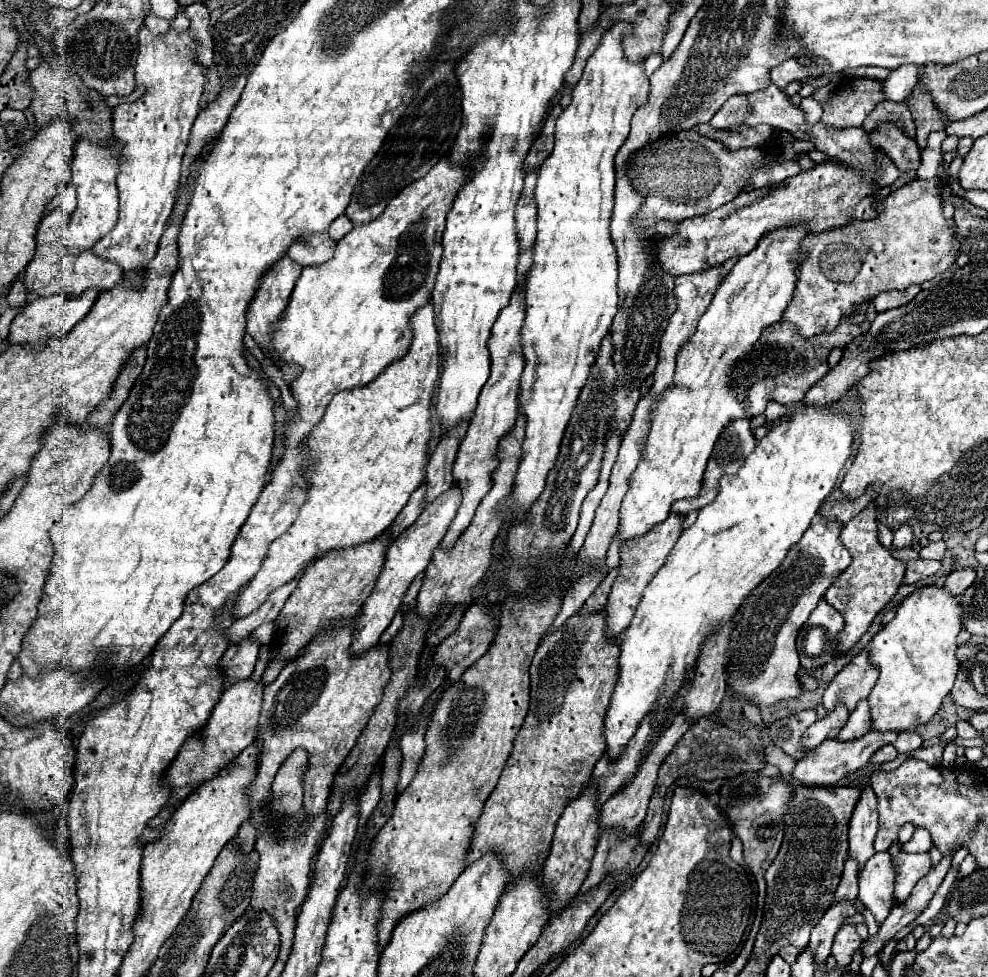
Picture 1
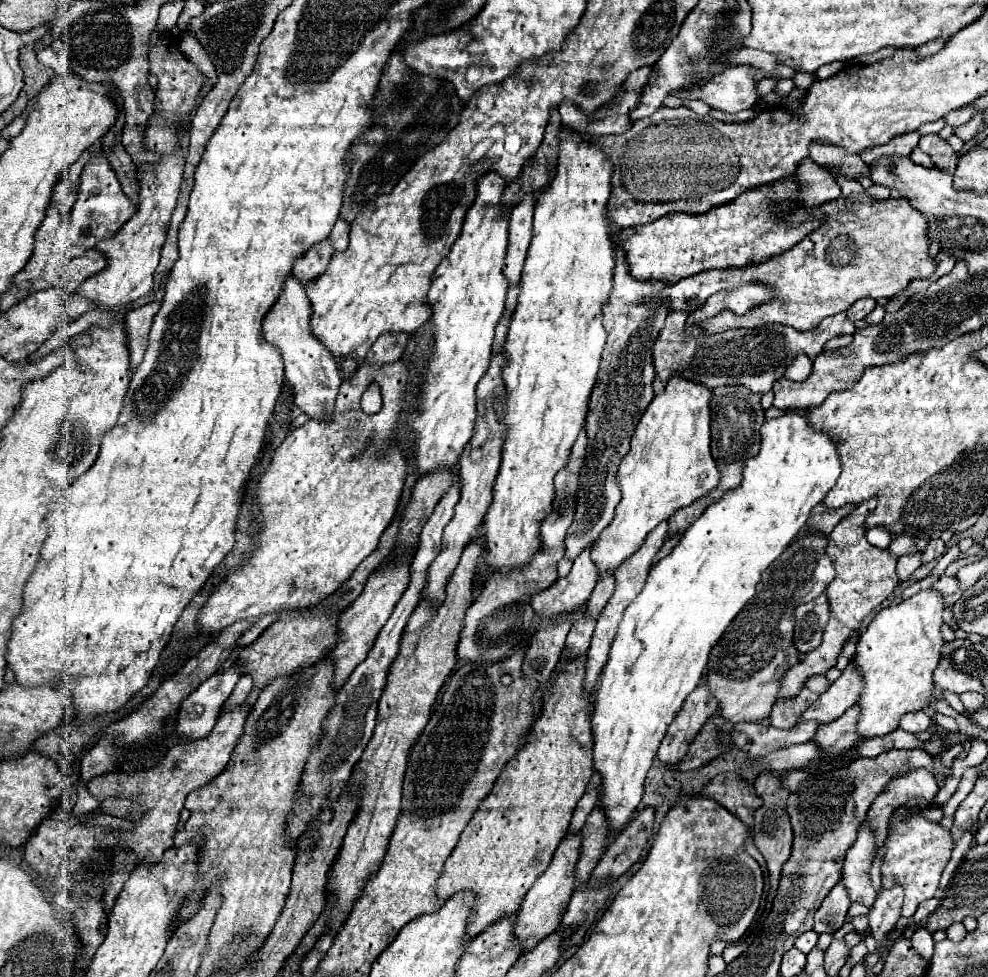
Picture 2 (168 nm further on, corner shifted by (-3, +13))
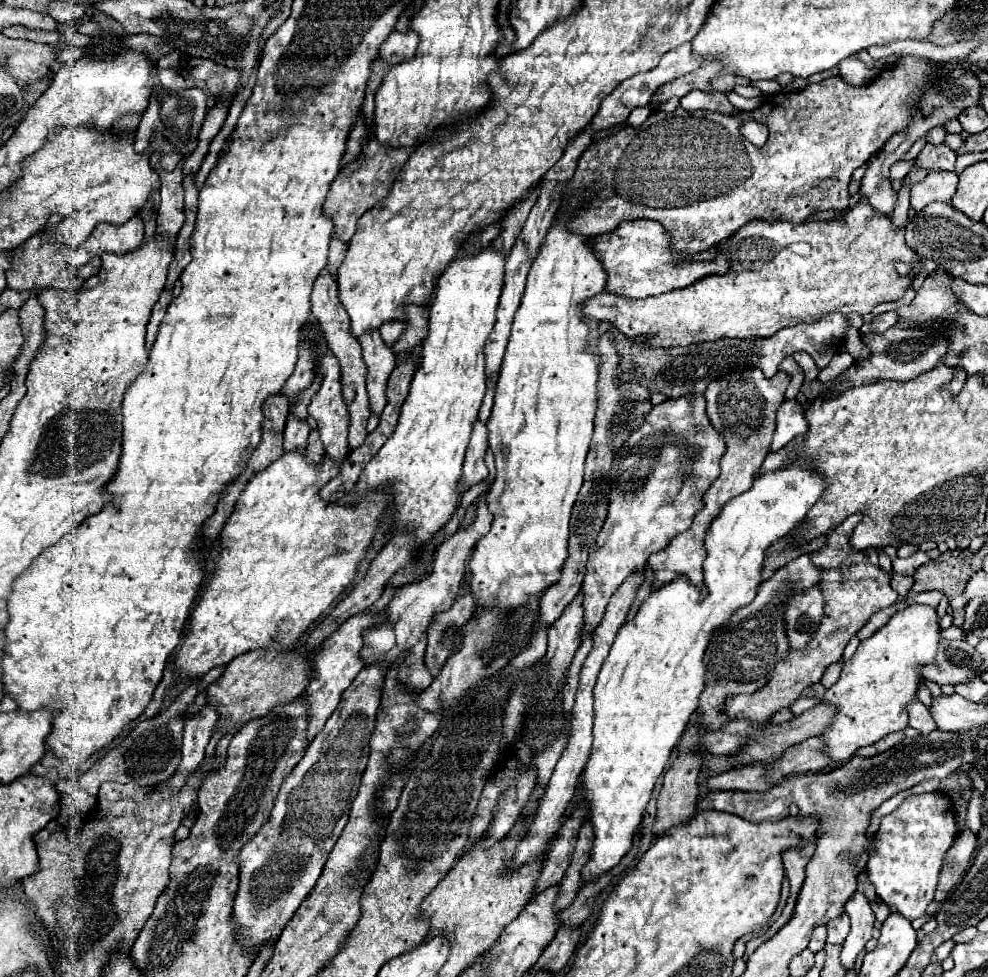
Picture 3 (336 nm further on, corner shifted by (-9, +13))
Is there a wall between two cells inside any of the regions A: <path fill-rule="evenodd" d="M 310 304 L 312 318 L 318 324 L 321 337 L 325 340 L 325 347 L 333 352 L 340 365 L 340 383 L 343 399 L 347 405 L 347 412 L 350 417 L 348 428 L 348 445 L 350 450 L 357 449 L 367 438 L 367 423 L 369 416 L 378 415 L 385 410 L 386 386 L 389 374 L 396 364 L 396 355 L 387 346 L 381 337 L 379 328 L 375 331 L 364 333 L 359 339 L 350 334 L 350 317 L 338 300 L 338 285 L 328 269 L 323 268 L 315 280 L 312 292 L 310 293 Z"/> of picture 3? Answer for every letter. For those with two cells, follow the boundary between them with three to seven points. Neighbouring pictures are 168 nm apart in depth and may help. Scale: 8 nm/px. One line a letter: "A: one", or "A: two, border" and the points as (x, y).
A: two, border (359, 339), (361, 357), (367, 368), (365, 388), (372, 413)

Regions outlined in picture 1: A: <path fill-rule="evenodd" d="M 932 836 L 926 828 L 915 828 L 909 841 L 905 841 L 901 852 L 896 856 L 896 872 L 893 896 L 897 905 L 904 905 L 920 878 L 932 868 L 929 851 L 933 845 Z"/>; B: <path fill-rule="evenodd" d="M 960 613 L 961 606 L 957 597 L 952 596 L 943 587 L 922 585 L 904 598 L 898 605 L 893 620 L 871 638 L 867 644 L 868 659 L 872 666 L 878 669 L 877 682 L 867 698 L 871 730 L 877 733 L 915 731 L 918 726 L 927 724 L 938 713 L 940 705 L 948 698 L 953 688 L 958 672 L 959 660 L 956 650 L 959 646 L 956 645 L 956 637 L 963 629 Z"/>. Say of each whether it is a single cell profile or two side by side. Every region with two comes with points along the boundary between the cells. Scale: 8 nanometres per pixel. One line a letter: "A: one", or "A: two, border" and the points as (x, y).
A: two, border (902, 849), (909, 853), (928, 852)
B: one

